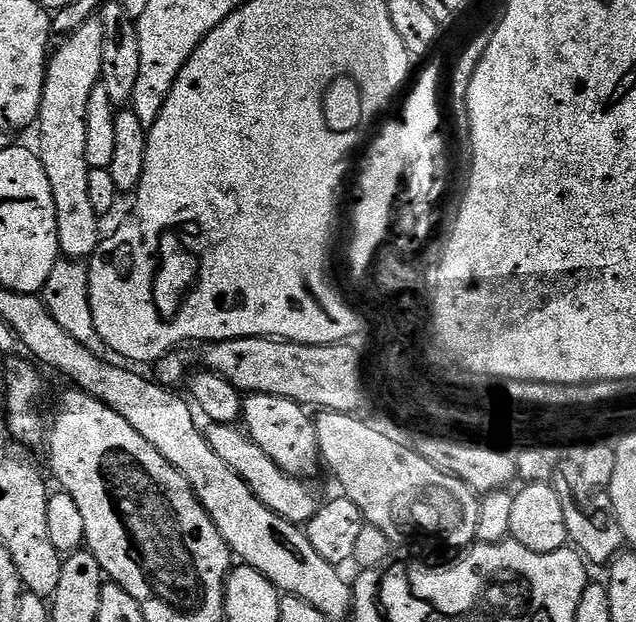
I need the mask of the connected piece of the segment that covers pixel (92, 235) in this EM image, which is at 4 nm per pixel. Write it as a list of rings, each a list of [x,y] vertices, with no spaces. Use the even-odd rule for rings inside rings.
[[[91,18],[81,29],[66,36],[59,48],[54,48],[47,61],[47,76],[41,97],[41,109],[37,120],[39,127],[39,147],[37,154],[45,169],[45,177],[49,177],[49,189],[53,189],[53,205],[57,209],[57,237],[60,252],[66,258],[86,260],[99,248],[101,232],[99,232],[100,216],[95,214],[89,202],[89,173],[91,166],[85,161],[85,117],[89,109],[89,93],[100,82],[101,73],[101,37],[103,30],[98,18]]]

